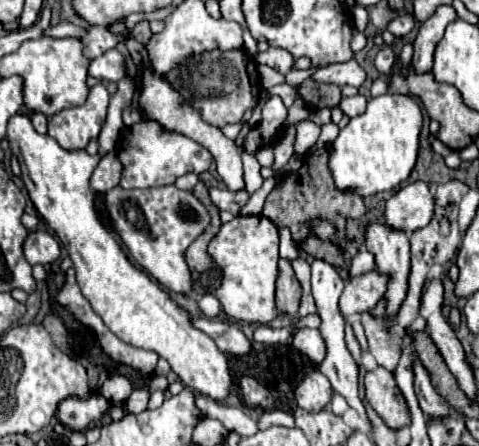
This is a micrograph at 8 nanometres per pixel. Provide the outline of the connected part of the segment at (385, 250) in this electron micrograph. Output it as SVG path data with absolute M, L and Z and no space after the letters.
M370 224L366 228L366 246L376 256L378 274L388 278L386 284L386 316L394 318L408 292L410 276L410 242L404 232L390 230L386 224Z

